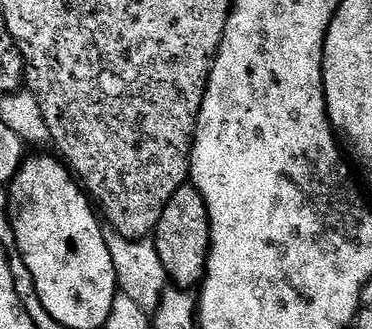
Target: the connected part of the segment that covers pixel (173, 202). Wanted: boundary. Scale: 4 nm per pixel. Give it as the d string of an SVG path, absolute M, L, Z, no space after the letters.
M192 183L181 185L168 199L168 207L160 215L160 223L154 228L152 242L160 255L169 284L180 289L197 290L206 277L206 264L210 254L210 216L204 203L204 195Z

